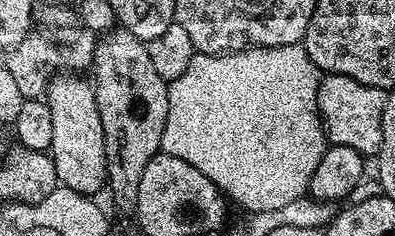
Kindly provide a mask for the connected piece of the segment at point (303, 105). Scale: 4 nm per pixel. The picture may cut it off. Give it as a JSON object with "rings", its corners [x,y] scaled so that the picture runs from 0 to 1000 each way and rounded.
{"rings":[[[762,182],[732,186],[729,195],[699,195],[696,203],[613,203],[605,220],[557,220],[547,237],[496,229],[486,263],[476,263],[476,297],[456,314],[456,331],[428,343],[425,492],[415,517],[408,640],[435,653],[435,669],[466,669],[516,754],[527,754],[567,818],[585,852],[592,847],[613,881],[633,898],[704,898],[732,864],[752,856],[762,831],[777,826],[790,720],[800,720],[810,669],[825,644],[830,597],[823,559],[815,555],[815,508],[805,492],[805,347],[810,309],[805,284],[780,246],[772,199]]]}

